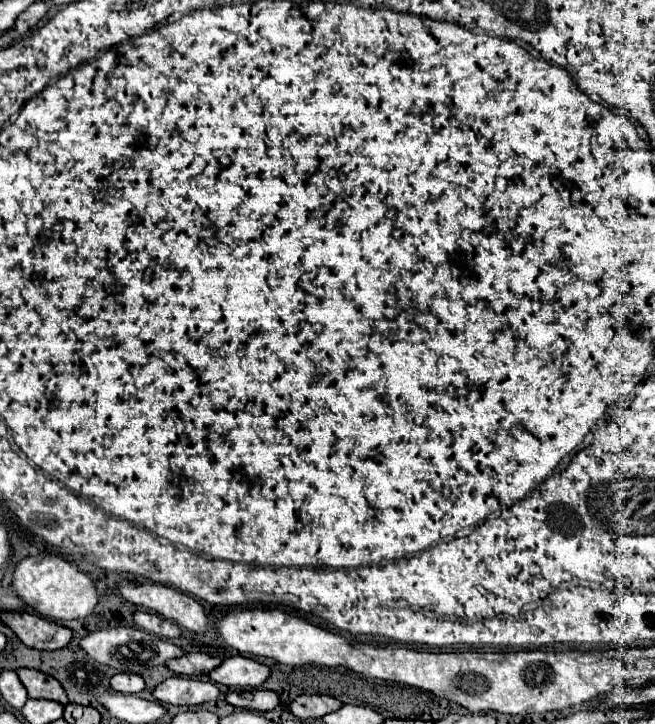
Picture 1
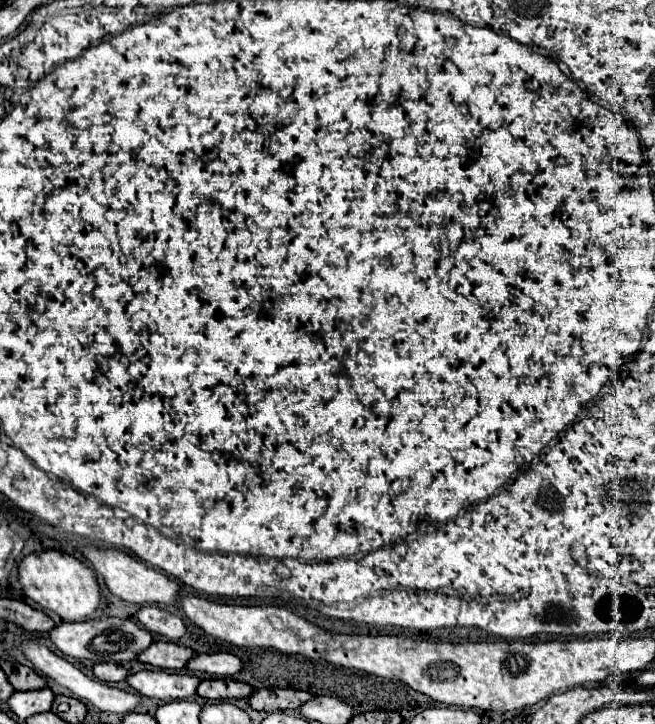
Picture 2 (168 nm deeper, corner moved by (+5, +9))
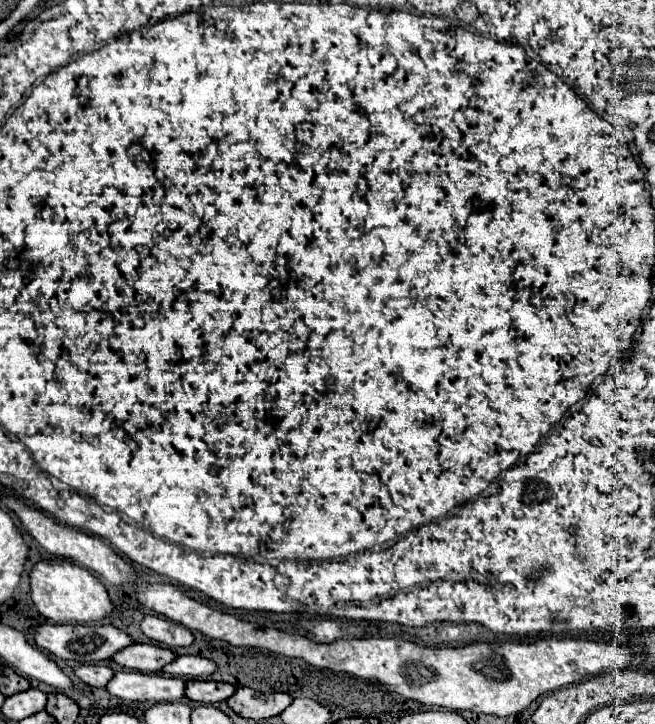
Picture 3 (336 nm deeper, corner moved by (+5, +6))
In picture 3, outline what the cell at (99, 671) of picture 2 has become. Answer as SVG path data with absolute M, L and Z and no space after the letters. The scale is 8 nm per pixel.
M86 664L86 666L78 666L76 668L76 676L96 688L104 688L112 678L114 678L114 670L110 666L94 666L94 664Z

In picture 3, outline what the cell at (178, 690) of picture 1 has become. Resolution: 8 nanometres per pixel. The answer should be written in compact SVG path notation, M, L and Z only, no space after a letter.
M116 672L106 690L122 700L150 700L150 702L176 702L186 696L186 680L164 674L142 672Z

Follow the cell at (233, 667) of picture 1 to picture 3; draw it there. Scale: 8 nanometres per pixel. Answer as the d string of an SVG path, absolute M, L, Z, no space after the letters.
M178 656L174 664L168 664L164 672L174 674L174 676L186 676L186 678L200 678L200 676L210 676L216 672L216 662L200 656Z

